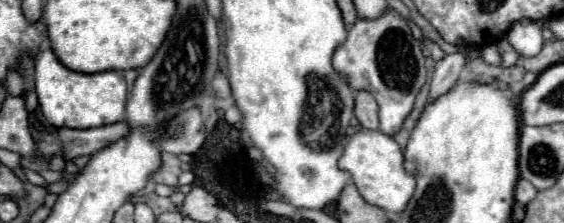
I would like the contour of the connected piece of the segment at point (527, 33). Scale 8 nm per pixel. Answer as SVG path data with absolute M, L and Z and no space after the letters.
M521 19L517 21L509 31L507 31L509 43L515 47L515 51L523 57L533 57L541 51L543 47L543 35L541 35L541 25L531 19Z

